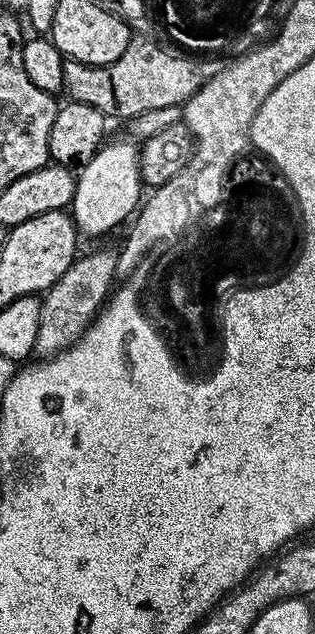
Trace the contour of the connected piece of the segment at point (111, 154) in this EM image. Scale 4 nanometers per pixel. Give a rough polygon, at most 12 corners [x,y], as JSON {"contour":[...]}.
{"contour":[[105,143],[79,169],[70,215],[100,236],[141,203],[140,153]]}

